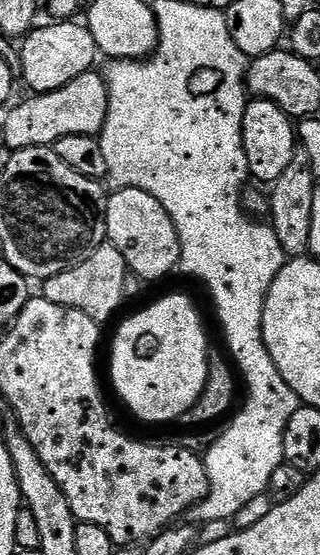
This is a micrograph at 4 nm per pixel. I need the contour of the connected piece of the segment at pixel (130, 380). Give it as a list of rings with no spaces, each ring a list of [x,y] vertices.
[[[170,293],[147,309],[134,313],[118,329],[114,346],[110,349],[110,381],[118,397],[142,421],[162,425],[165,421],[177,422],[200,399],[208,379],[208,359],[211,346],[206,345],[206,329],[198,309],[182,293]]]

